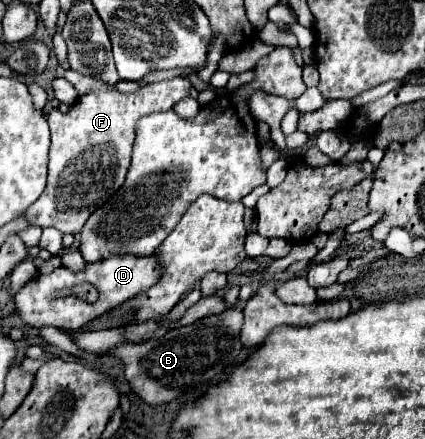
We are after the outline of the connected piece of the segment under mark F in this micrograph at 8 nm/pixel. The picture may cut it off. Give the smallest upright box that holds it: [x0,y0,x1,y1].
[25,77,191,233]

